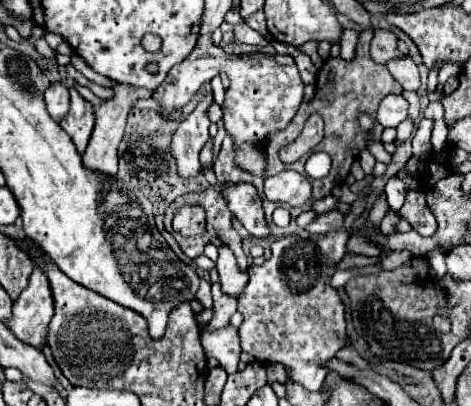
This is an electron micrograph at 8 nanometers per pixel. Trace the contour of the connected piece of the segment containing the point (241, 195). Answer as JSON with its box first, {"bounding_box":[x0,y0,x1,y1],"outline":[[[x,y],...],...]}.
{"bounding_box":[226,183,268,237],"outline":[[[228,183],[226,201],[230,211],[240,219],[246,231],[254,237],[268,237],[268,225],[264,221],[262,199],[252,183]]]}

